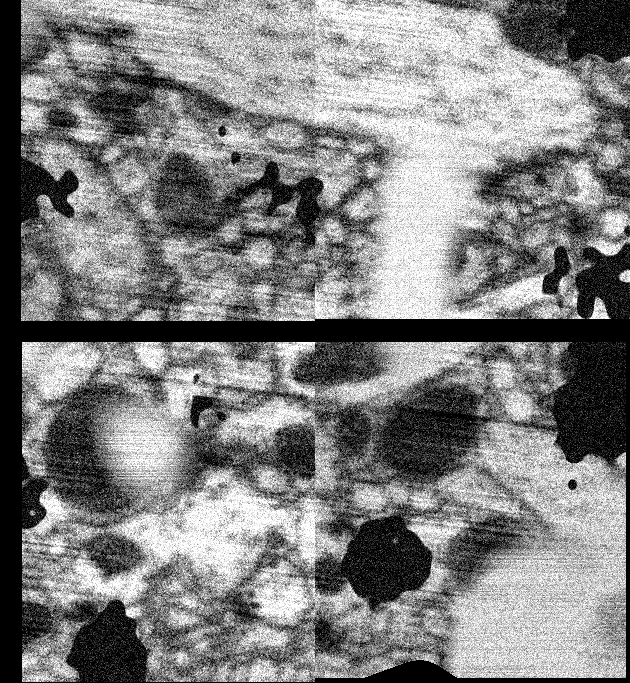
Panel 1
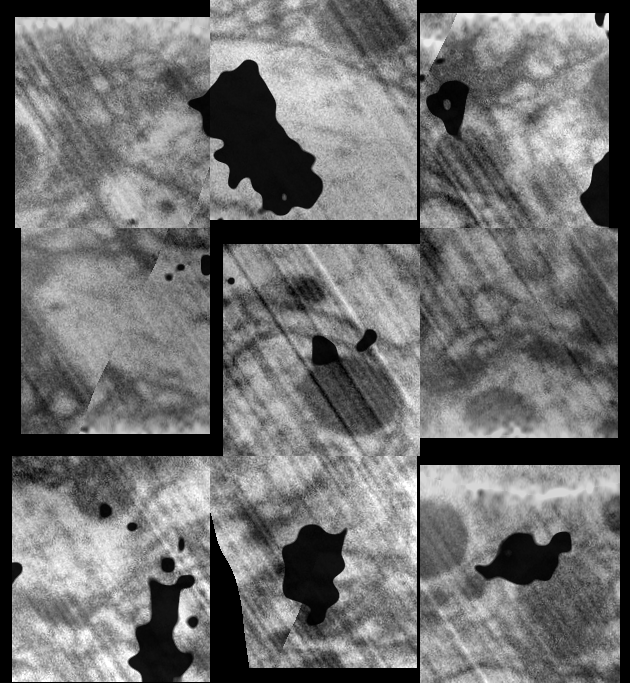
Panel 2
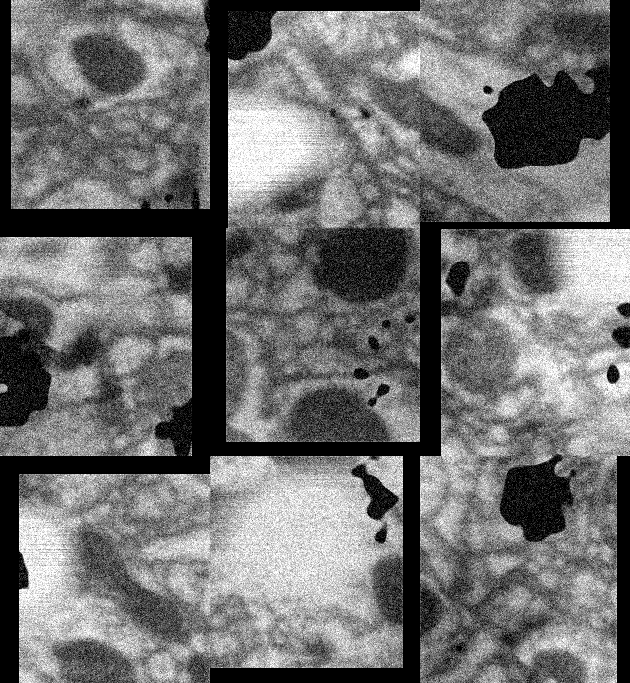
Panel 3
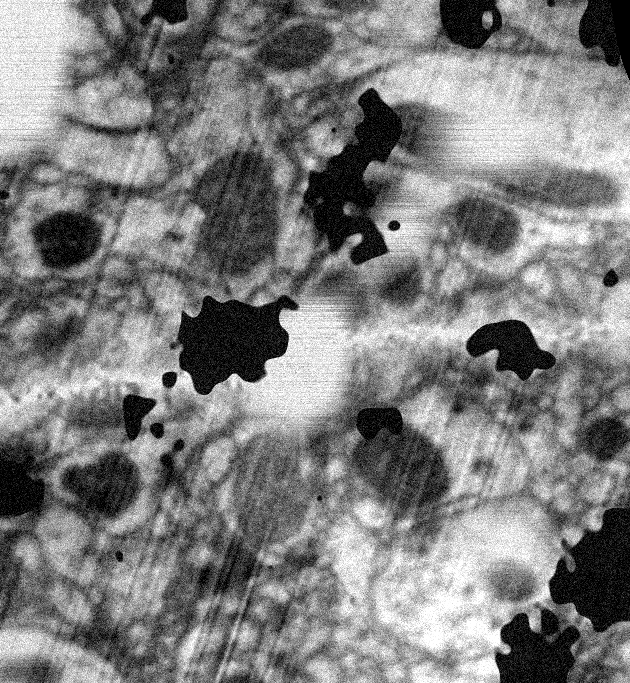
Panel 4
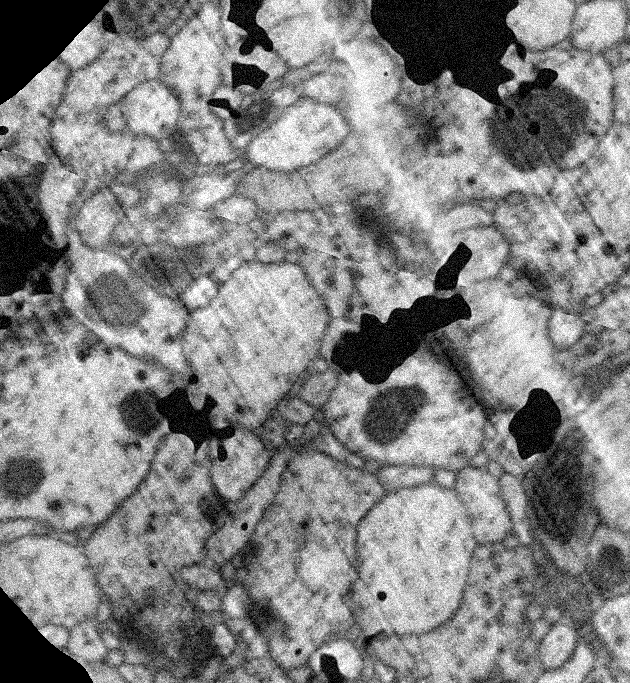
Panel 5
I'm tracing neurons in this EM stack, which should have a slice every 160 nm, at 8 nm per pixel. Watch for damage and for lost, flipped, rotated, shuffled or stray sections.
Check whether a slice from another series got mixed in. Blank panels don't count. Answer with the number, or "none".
5

